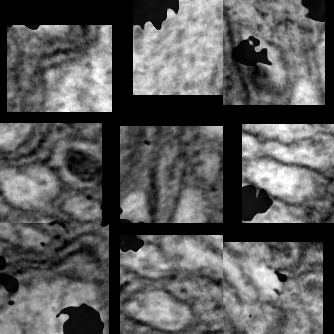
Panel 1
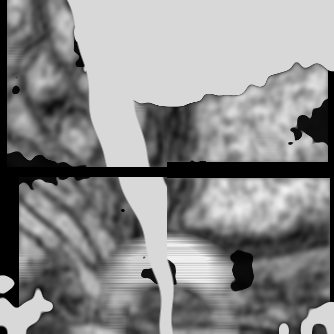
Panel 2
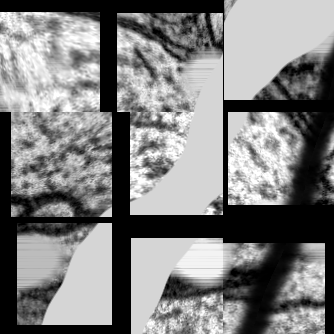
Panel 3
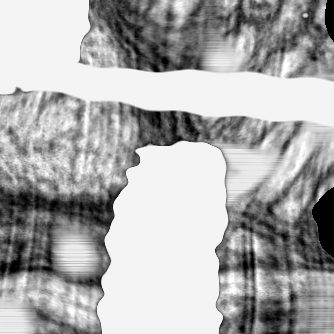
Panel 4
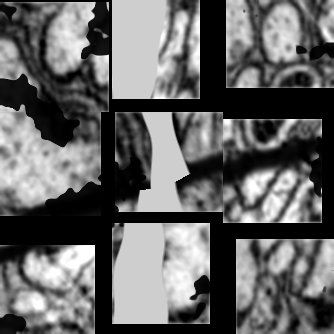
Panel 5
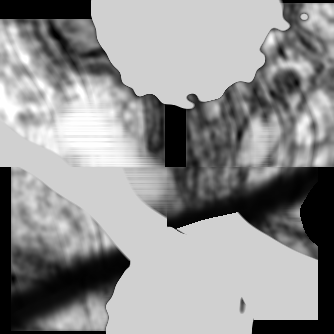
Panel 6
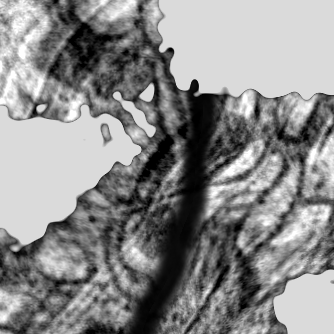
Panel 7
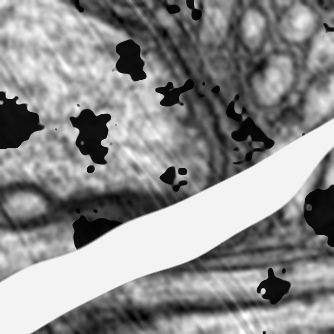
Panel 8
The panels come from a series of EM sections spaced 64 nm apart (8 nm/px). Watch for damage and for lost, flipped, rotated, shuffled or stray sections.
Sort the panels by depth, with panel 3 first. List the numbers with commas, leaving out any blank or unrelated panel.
3, 8, 4, 2, 6, 1, 5, 7

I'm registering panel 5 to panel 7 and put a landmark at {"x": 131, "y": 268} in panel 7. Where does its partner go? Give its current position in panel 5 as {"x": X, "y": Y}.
{"x": 25, "y": 289}

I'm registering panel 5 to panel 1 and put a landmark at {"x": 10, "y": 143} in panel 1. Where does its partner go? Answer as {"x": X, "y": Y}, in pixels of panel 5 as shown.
{"x": 333, "y": 19}

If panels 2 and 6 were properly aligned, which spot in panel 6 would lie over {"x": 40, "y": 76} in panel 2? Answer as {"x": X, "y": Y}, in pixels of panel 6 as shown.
{"x": 299, "y": 59}

